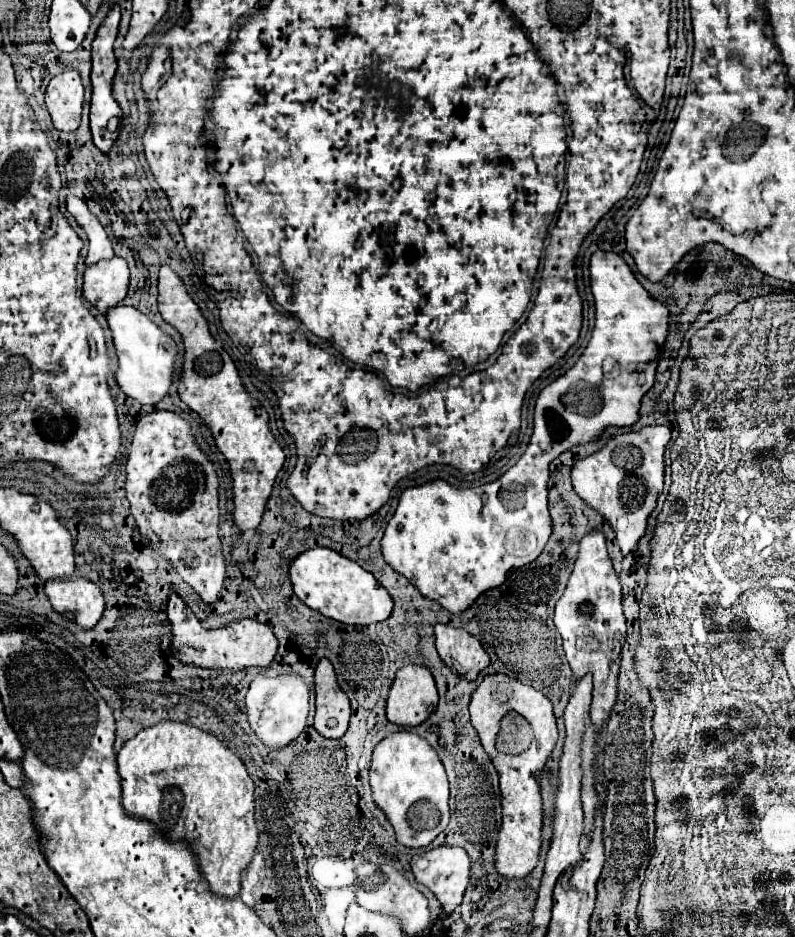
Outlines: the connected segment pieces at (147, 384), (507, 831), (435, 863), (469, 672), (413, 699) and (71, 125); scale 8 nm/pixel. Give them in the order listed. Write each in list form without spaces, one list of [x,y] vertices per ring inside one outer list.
[[[116,305],[106,313],[106,319],[110,325],[116,355],[118,355],[116,381],[120,385],[120,389],[128,397],[134,397],[136,401],[140,401],[144,405],[156,405],[160,399],[164,399],[168,395],[168,391],[172,387],[174,359],[178,355],[176,341],[134,307]]]
[[[510,769],[508,773],[500,775],[500,791],[502,791],[502,827],[496,845],[496,869],[506,879],[526,877],[536,867],[540,851],[540,829],[542,829],[540,789],[532,775],[526,775],[518,769]]]
[[[440,845],[440,847],[430,849],[422,857],[412,857],[410,865],[412,865],[412,873],[414,873],[416,881],[426,885],[438,897],[438,901],[442,903],[440,917],[450,915],[462,903],[464,891],[466,891],[468,881],[470,881],[470,869],[472,869],[472,861],[470,861],[470,855],[466,853],[466,849]]]
[[[436,625],[436,649],[442,661],[458,675],[474,681],[478,673],[490,663],[484,647],[466,629]]]
[[[406,665],[390,687],[386,715],[390,723],[414,727],[426,721],[438,705],[438,691],[430,671],[422,665]]]
[[[70,69],[56,75],[46,89],[46,107],[52,123],[60,131],[74,131],[80,123],[84,103],[84,85],[80,73]]]

